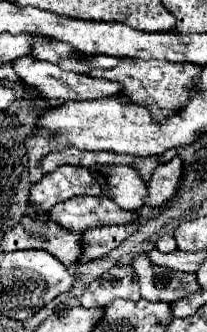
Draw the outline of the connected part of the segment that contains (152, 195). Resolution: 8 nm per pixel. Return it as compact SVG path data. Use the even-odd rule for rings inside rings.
M176 155L172 161L156 167L148 183L148 195L144 203L150 207L160 207L162 203L170 201L174 197L174 191L178 191L180 181L182 181L182 159Z

